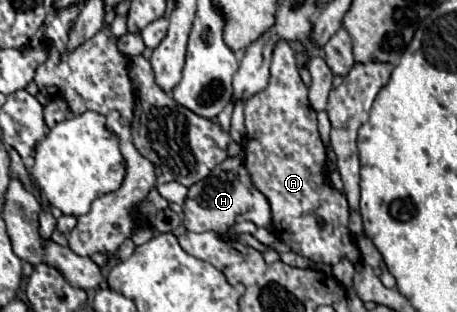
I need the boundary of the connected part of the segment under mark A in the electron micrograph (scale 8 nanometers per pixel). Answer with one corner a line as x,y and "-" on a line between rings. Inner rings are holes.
279,40
273,48
267,88
245,102
245,126
245,164
255,186
271,204
273,234
293,252
313,262
337,264
341,258
357,262
361,252
347,230
349,204
341,192
327,186
325,148
317,132
317,114
309,106
307,86
299,78
295,52
287,40

